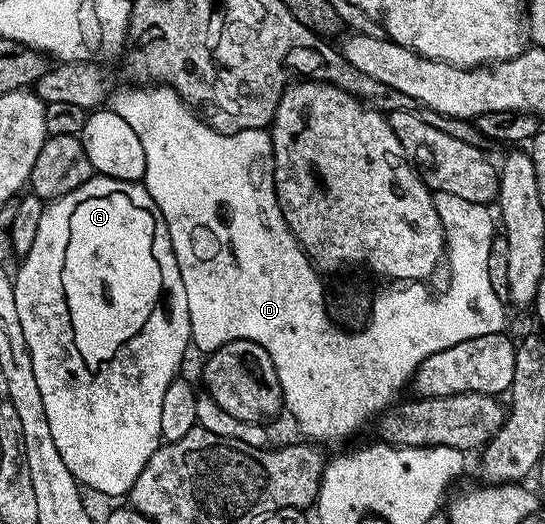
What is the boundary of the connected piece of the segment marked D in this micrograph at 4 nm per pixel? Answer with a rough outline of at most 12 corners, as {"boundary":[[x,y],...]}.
{"boundary":[[115,88],[193,348],[271,356],[303,438],[501,333],[490,205],[434,193],[450,282],[339,329],[280,211],[273,136]]}

